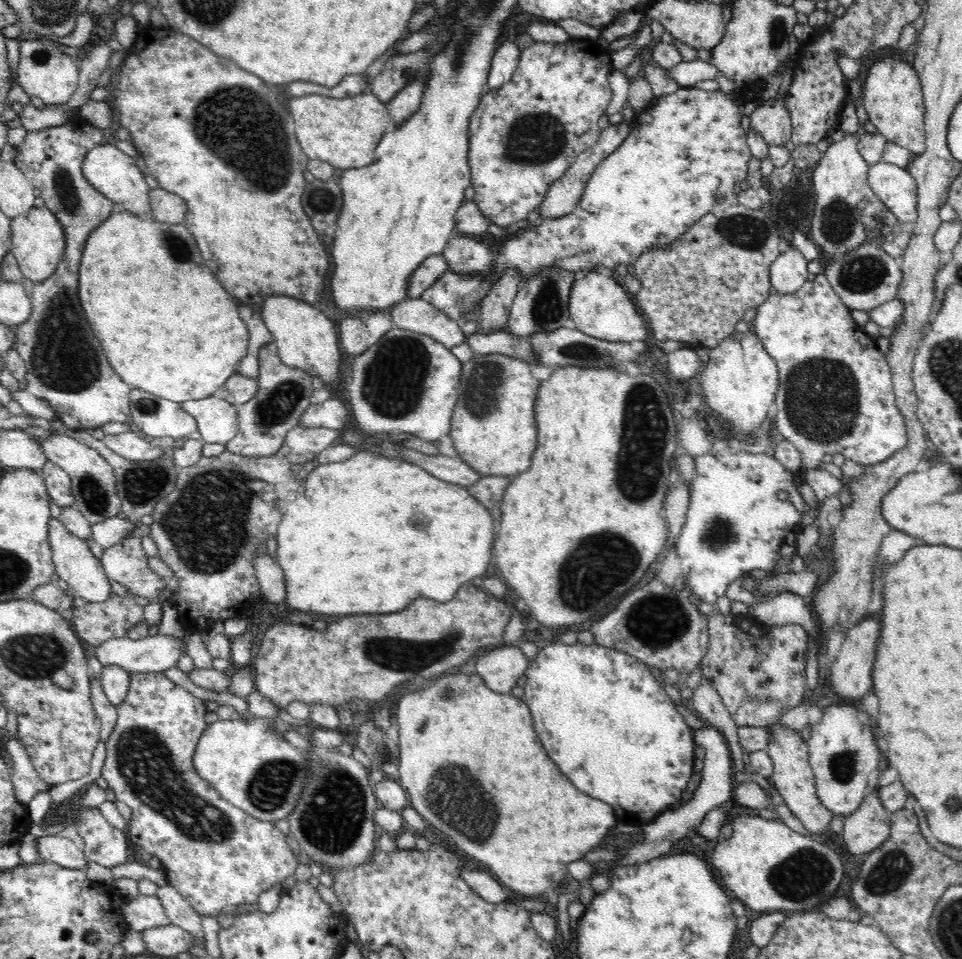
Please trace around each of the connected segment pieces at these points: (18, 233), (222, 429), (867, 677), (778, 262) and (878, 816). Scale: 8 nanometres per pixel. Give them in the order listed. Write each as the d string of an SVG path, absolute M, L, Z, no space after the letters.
M45 205L43 207L32 206L24 215L14 216L10 220L10 229L12 229L10 253L16 257L26 283L42 282L50 278L61 256L64 256L64 248L66 248L65 232L56 215Z
M218 396L202 401L187 401L181 404L197 422L197 430L204 443L226 444L238 432L237 408Z
M866 616L866 618L847 630L847 637L835 660L832 661L829 684L831 684L831 691L836 694L836 700L858 704L856 700L860 700L864 694L872 690L872 668L876 660L876 644L878 644L882 626L878 616L876 618Z
M795 247L780 252L780 256L772 262L769 270L771 286L783 294L796 292L808 281L808 264L808 259Z
M869 789L854 813L846 816L840 843L856 856L877 850L891 836L891 814L884 809L878 790Z

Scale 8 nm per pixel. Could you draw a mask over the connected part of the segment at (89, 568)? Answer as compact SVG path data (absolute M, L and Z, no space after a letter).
M53 518L48 523L48 542L52 549L52 563L56 567L56 573L59 578L65 580L74 592L80 598L90 602L104 602L110 598L112 588L108 581L109 576L106 574L101 560L94 556L90 551L88 543L80 537L72 534L66 526L60 522L59 518Z

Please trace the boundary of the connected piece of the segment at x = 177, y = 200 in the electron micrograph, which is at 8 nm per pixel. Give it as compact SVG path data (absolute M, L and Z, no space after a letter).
M161 187L149 189L148 196L151 202L150 214L156 220L166 224L184 223L187 210L184 199Z

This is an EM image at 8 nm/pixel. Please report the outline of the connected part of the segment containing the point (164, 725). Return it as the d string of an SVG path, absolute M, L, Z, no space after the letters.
M134 673L130 676L130 688L128 694L124 696L124 702L116 708L118 720L114 730L110 732L110 738L106 740L106 758L101 769L101 776L107 780L108 788L112 788L117 800L121 800L130 807L132 819L129 822L127 835L130 843L138 845L146 857L156 857L161 862L161 870L166 873L168 885L172 886L184 899L196 909L196 912L204 916L216 916L218 910L228 910L230 906L240 906L240 904L257 904L257 900L262 892L270 891L272 886L290 882L295 874L298 860L295 853L286 842L286 836L278 830L274 824L258 820L241 809L229 803L220 792L216 791L214 785L208 783L198 775L192 756L196 754L196 744L208 726L206 723L206 706L204 701L194 695L179 684L174 684L164 673Z

